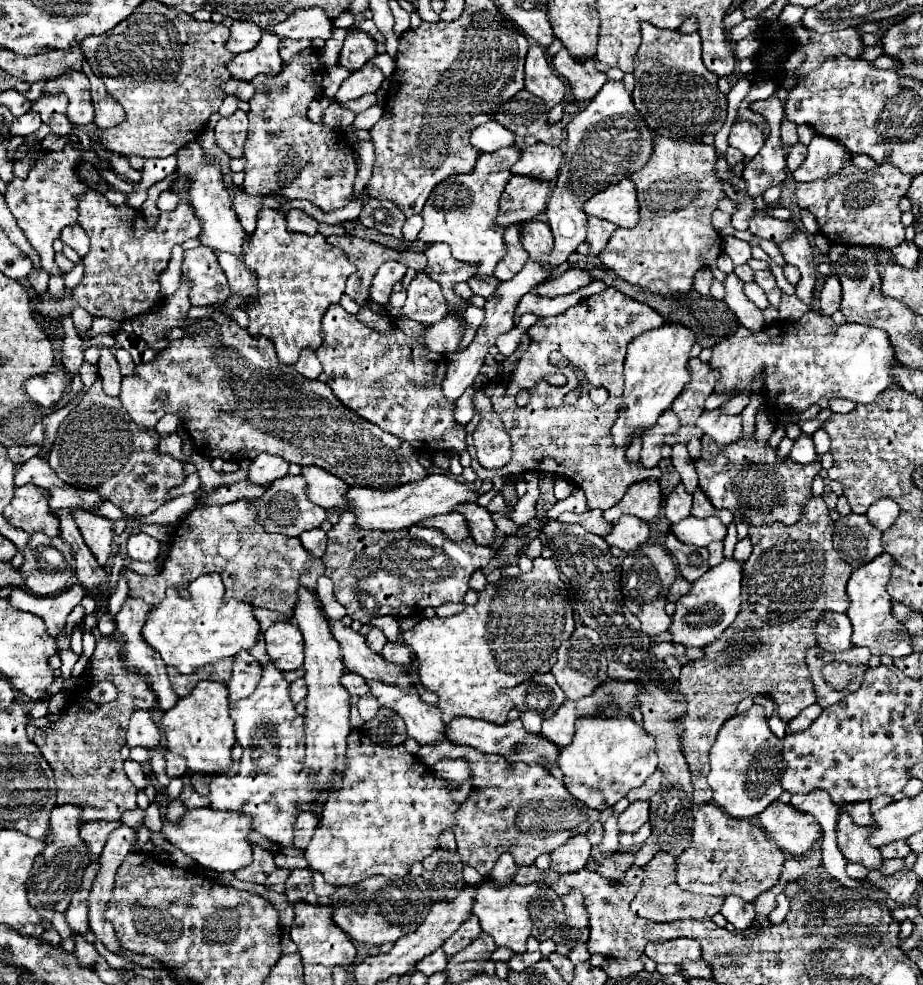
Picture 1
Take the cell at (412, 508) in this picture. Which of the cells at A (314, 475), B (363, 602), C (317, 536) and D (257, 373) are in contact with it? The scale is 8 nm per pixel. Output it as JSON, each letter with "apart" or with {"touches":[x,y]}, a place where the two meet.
{"A":{"touches":[346,497]},"B":{"touches":[376,530]},"C":"apart","D":{"touches":[389,488]}}

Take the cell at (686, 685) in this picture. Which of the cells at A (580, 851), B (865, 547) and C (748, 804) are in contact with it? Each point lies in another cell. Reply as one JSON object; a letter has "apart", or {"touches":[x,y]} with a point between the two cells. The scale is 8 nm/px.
{"A":"apart","B":{"touches":[837,550]},"C":{"touches":[712,747]}}

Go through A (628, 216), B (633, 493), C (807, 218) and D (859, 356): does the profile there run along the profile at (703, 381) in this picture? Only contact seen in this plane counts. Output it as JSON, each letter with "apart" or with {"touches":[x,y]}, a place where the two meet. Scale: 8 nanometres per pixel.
{"A":"apart","B":"apart","C":"apart","D":{"touches":[718,377]}}

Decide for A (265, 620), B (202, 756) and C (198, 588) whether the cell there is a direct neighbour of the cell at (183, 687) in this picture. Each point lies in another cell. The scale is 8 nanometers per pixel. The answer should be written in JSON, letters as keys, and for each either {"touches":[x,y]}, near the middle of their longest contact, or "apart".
{"A":"apart","B":{"touches":[200,681]},"C":{"touches":[178,671]}}

